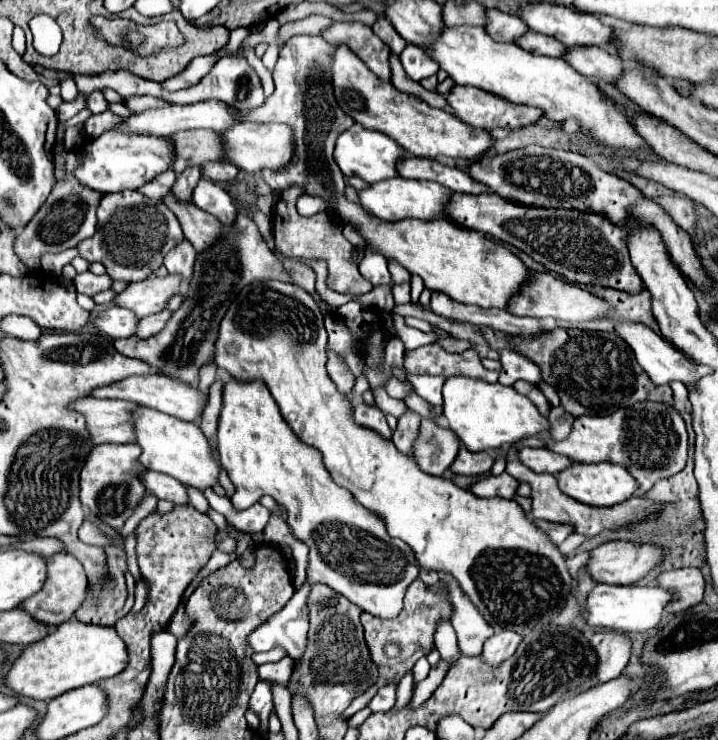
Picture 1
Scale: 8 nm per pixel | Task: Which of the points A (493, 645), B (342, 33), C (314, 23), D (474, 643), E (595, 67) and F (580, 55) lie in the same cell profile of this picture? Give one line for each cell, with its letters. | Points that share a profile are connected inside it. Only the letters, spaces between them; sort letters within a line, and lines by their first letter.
A
B
C
D
E F

